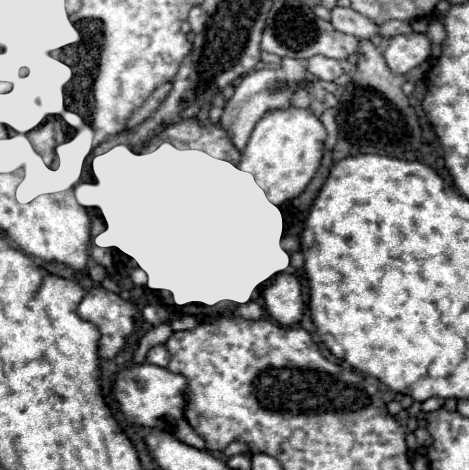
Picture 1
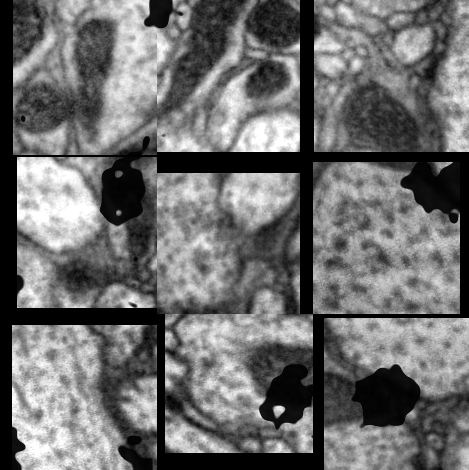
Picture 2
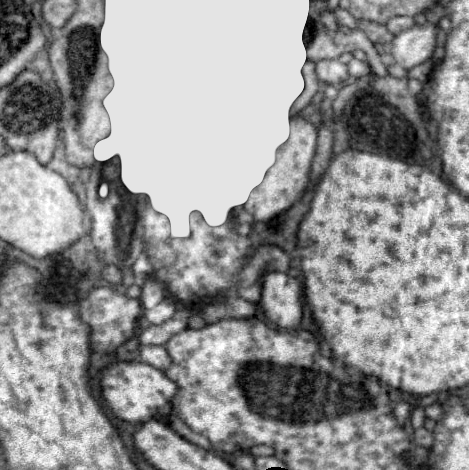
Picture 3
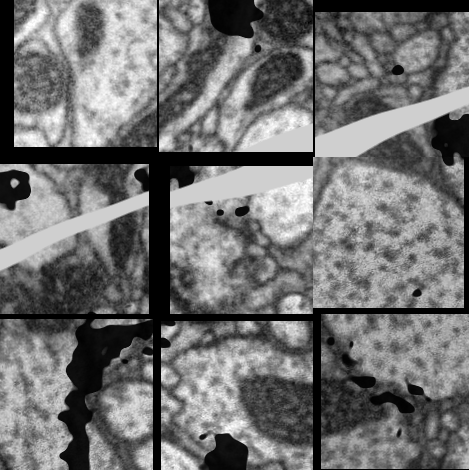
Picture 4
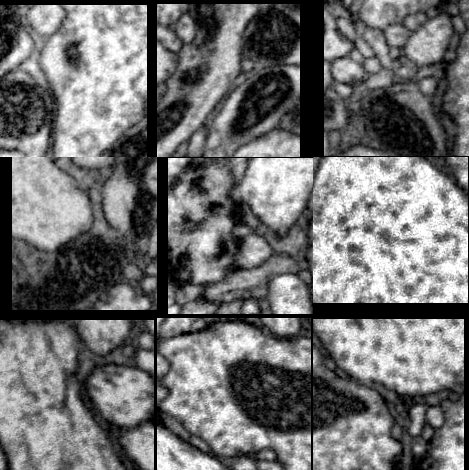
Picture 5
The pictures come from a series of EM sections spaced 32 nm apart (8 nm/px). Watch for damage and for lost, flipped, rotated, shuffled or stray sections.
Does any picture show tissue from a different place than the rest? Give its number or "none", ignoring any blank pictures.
none

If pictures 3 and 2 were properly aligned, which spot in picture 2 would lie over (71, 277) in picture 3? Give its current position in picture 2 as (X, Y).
(87, 272)

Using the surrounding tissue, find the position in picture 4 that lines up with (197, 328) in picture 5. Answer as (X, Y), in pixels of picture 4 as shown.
(207, 341)

